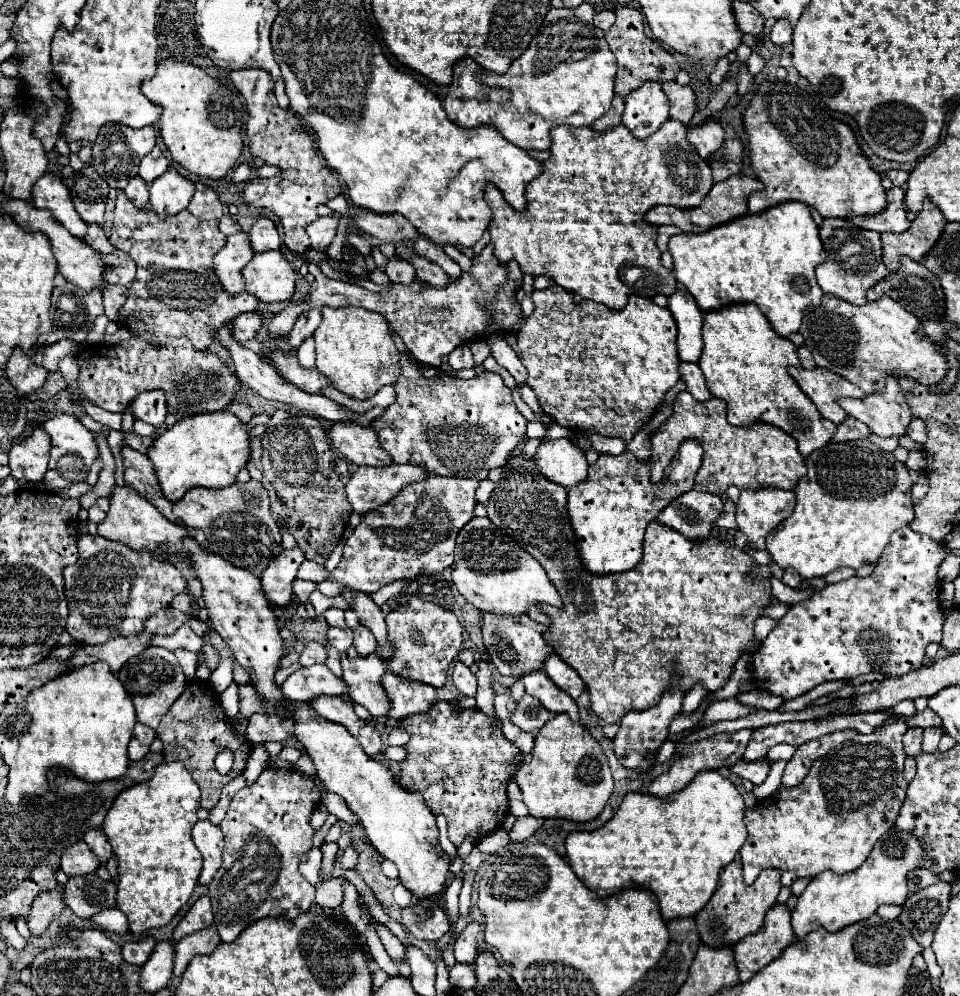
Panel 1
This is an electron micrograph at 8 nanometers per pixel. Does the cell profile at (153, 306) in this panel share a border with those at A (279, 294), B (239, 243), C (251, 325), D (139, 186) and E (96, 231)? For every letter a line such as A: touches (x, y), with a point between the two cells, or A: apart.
A: touches (254, 297)
B: touches (221, 285)
C: touches (245, 313)
D: touches (133, 203)
E: touches (109, 241)

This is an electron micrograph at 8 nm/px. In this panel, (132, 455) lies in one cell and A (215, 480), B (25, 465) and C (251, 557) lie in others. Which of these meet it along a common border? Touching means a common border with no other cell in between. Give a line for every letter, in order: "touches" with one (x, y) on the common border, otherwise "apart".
A: touches (158, 478)
B: apart
C: touches (172, 511)

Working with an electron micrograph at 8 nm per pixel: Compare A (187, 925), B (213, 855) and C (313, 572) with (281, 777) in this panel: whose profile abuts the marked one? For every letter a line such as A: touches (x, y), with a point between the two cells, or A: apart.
A: touches (211, 909)
B: touches (221, 855)
C: apart

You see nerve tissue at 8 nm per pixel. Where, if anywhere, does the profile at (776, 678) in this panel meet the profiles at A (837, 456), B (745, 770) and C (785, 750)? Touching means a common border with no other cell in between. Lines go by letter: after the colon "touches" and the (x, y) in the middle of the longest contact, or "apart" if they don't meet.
A: touches (889, 541)
B: apart
C: apart

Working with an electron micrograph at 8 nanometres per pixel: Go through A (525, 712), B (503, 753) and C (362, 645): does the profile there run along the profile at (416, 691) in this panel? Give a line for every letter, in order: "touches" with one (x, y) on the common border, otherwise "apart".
A: apart
B: touches (420, 713)
C: apart

